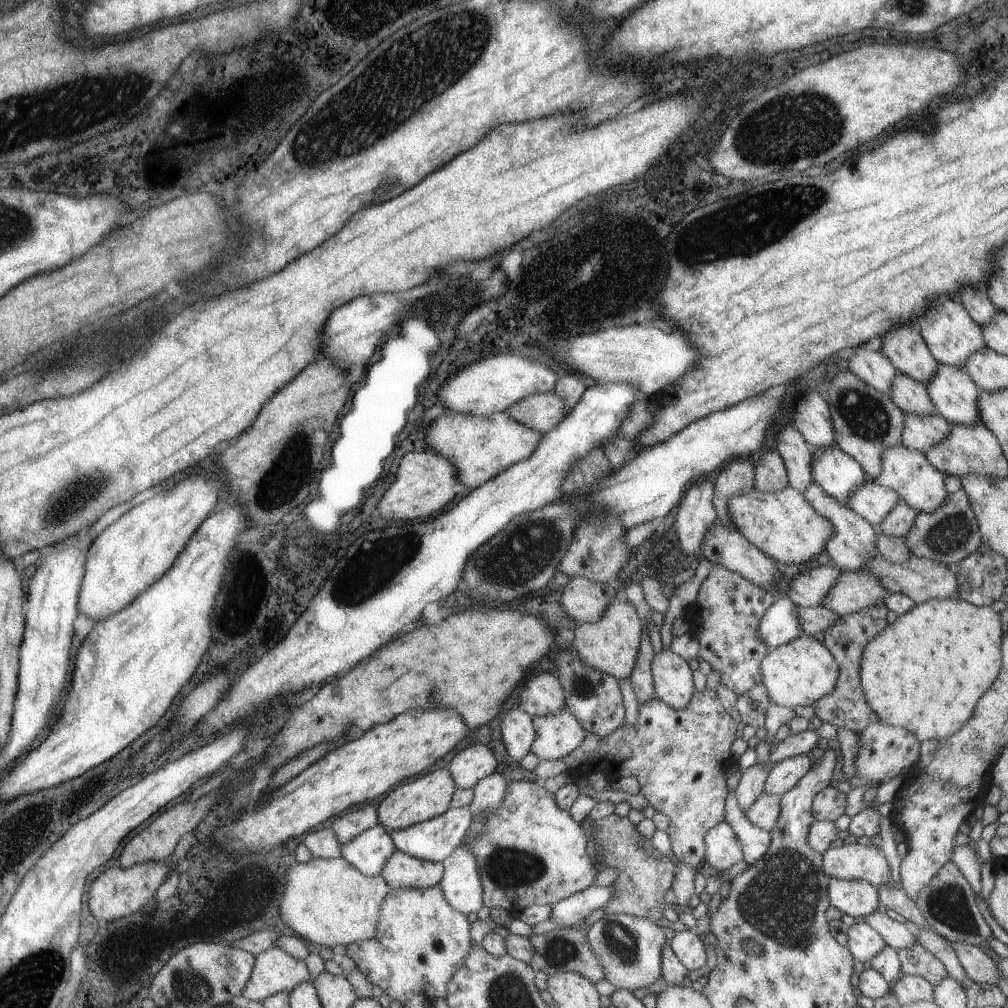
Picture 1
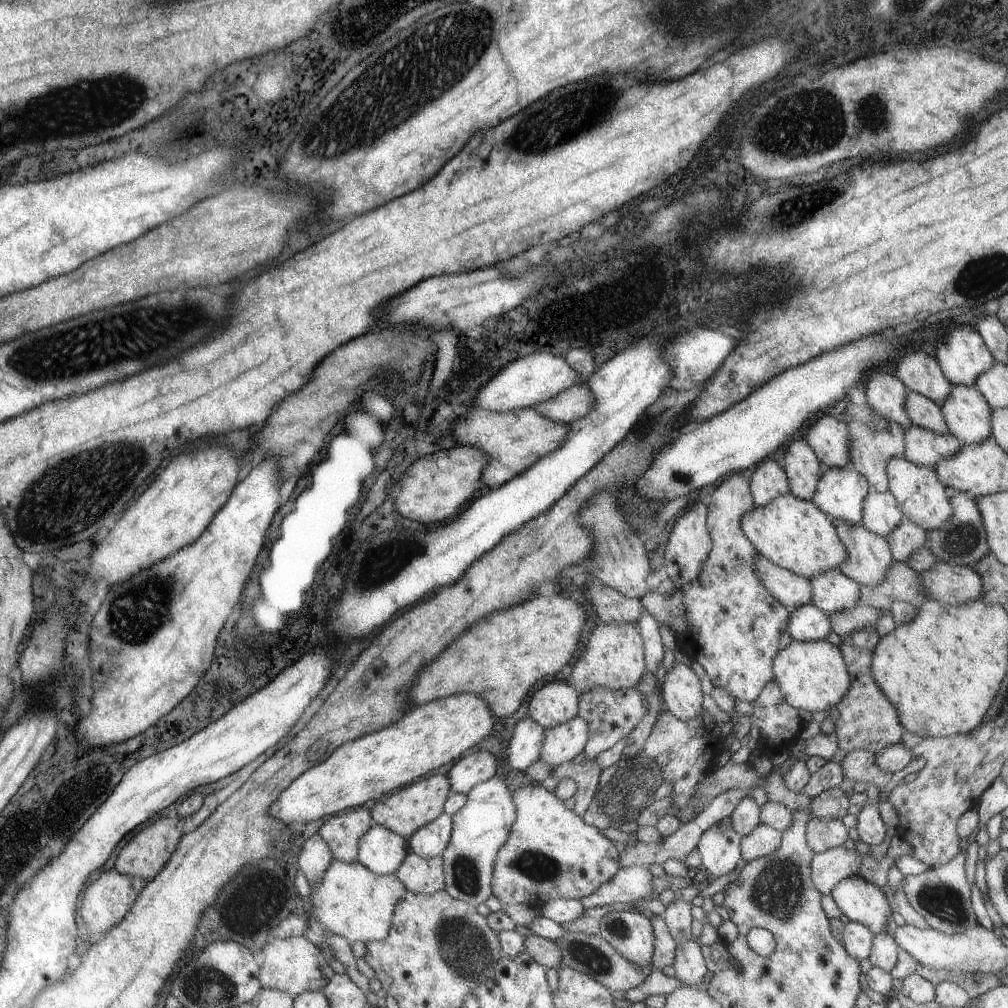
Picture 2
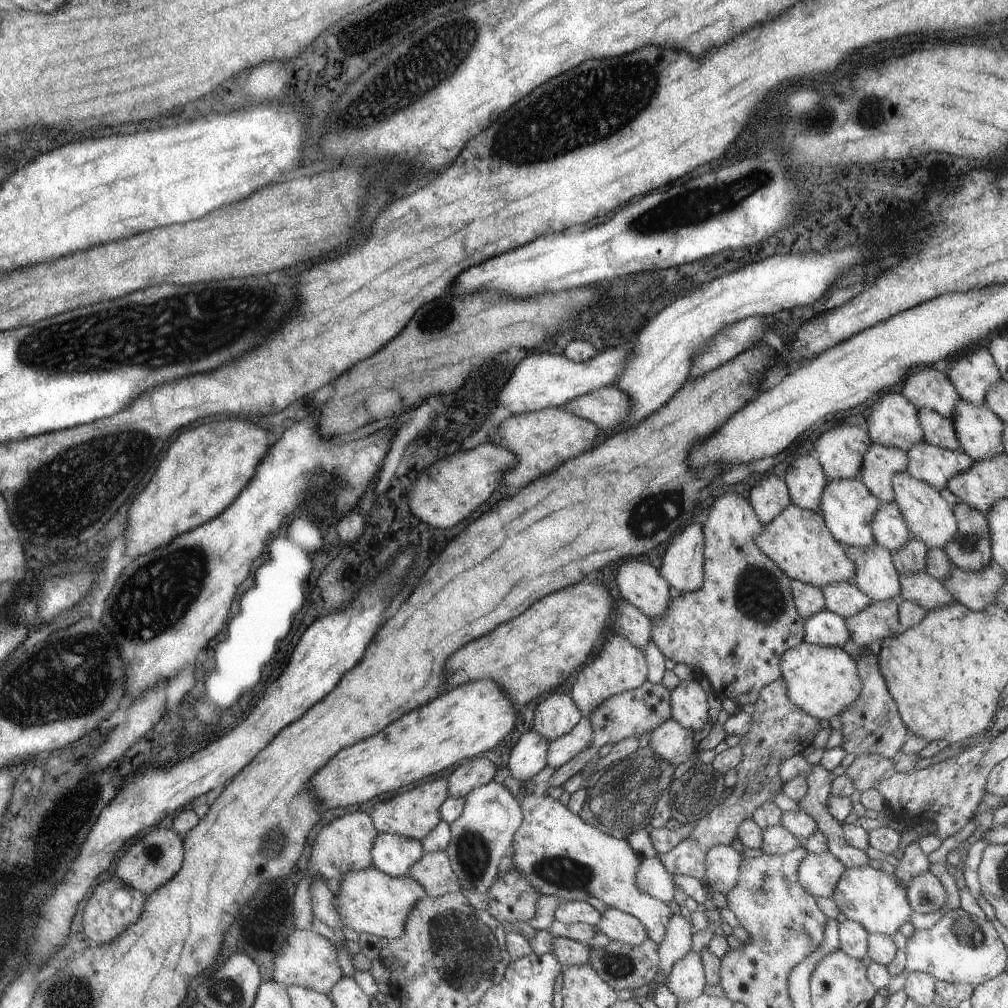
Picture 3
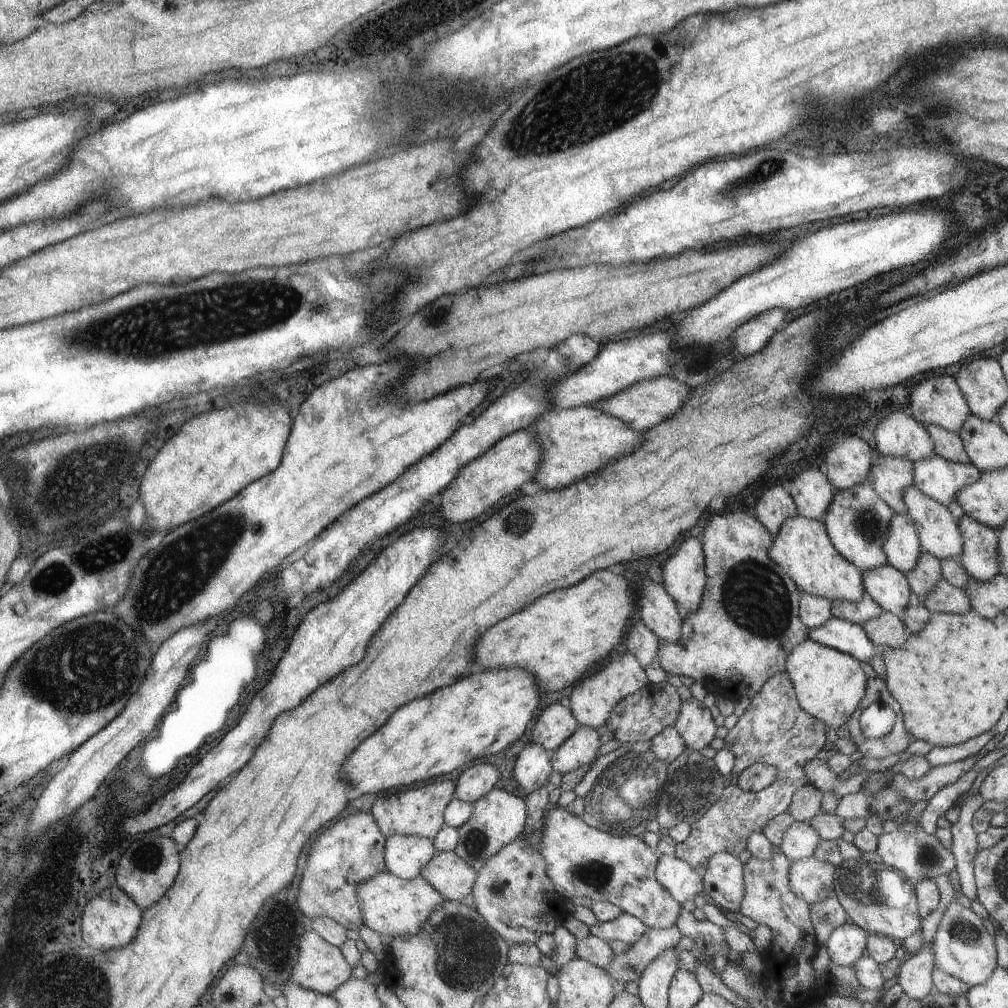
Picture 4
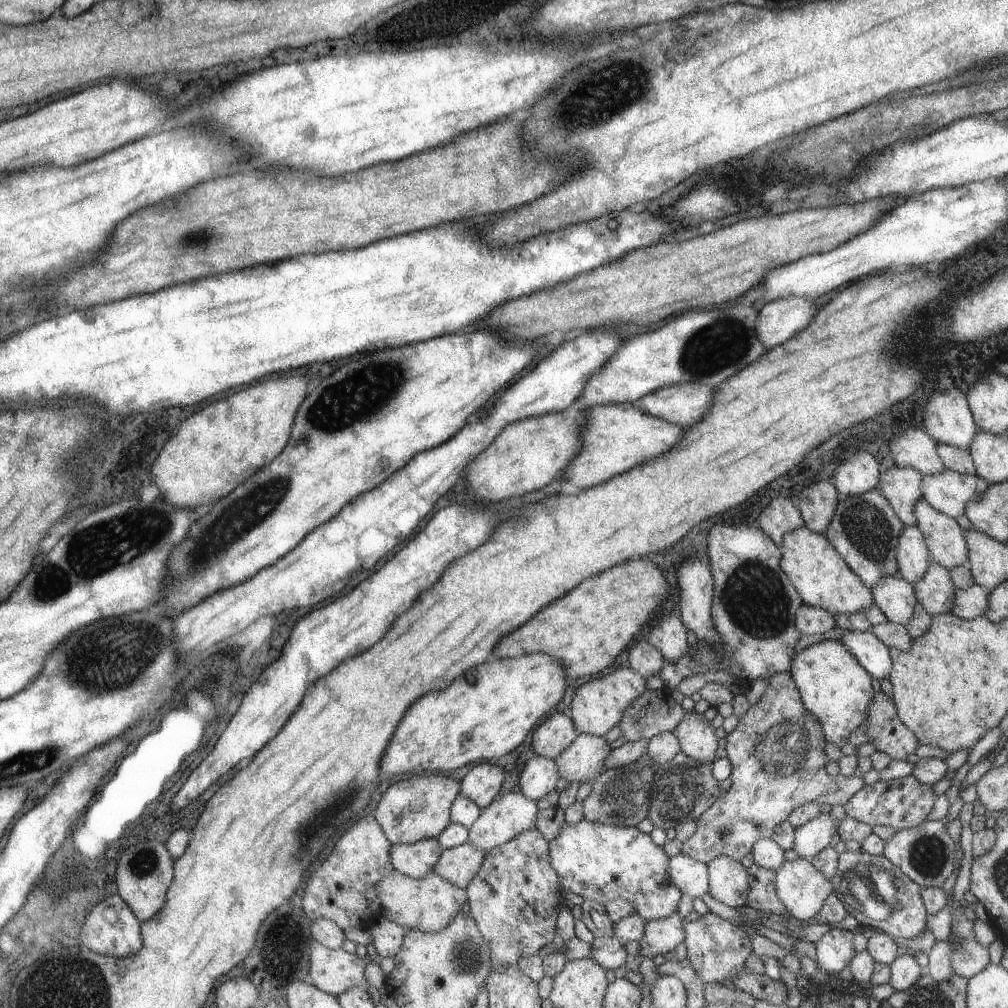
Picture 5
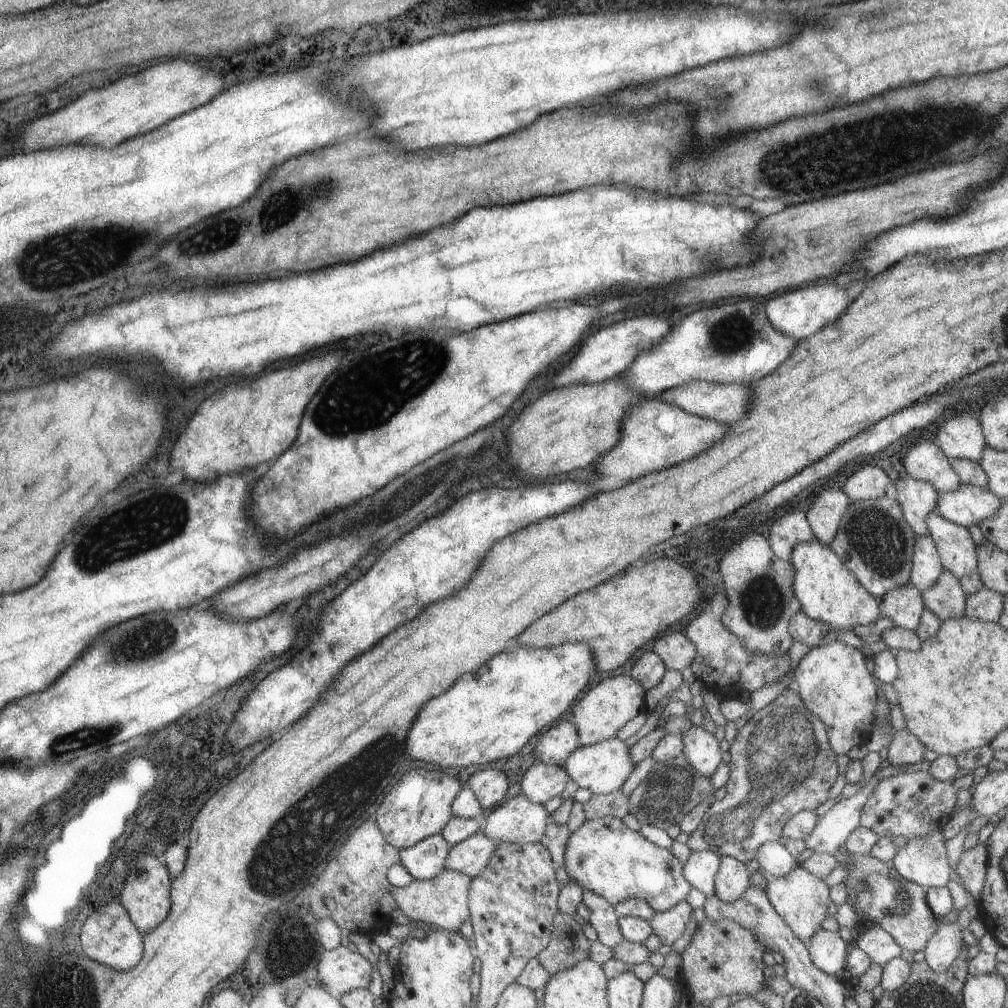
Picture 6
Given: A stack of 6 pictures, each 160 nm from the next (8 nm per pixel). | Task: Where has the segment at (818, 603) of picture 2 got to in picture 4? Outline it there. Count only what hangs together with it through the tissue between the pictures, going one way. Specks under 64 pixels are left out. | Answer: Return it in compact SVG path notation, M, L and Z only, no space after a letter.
M863 593L855 602L833 599L830 601L830 609L833 617L858 625L884 611L867 593Z

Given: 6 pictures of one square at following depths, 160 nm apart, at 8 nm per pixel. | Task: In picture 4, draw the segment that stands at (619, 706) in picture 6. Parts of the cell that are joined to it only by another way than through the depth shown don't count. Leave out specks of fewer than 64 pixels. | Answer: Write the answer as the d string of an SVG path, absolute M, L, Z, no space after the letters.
M625 651L623 654L611 659L599 672L583 678L577 686L573 687L571 694L567 698L569 700L568 708L574 713L580 725L602 731L610 712L619 700L625 699L627 695L641 690L646 686L647 682L648 678L646 677L645 669L639 660L629 651Z

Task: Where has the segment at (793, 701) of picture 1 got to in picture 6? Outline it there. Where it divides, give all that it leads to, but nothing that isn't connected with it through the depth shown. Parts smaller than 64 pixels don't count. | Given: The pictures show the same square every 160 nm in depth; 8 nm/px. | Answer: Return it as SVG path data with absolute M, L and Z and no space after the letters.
M835 640L810 648L794 670L794 689L806 708L823 722L826 736L830 738L830 748L839 756L846 754L853 746L863 746L873 720L875 684L865 668L863 656L858 648Z

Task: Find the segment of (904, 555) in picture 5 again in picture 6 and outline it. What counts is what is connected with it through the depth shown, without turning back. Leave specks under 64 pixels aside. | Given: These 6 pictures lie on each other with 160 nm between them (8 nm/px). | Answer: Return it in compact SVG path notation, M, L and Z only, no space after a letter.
M919 536L914 544L909 584L920 592L929 590L944 571L938 550L929 536Z

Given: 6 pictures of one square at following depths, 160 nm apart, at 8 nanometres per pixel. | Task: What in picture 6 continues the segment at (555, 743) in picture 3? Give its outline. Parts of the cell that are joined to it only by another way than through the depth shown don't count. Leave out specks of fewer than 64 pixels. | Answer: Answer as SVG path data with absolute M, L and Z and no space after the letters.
M612 737L593 745L575 748L561 766L567 772L568 778L579 788L585 788L592 794L607 795L620 789L635 765L631 762L629 747Z

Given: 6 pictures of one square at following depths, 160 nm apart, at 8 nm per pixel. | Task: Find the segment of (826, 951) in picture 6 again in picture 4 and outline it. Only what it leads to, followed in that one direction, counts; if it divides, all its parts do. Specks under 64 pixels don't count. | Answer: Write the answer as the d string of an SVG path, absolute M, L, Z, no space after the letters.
M855 923L840 924L827 937L827 952L830 962L839 966L849 966L857 962L863 954L867 931L861 930Z

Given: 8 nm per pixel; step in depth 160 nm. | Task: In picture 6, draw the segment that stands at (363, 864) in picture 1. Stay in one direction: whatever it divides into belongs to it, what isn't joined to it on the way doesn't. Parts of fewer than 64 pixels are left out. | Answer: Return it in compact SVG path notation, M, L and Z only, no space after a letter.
M438 833L419 840L419 843L411 847L399 849L400 864L412 879L430 880L445 868L450 848Z

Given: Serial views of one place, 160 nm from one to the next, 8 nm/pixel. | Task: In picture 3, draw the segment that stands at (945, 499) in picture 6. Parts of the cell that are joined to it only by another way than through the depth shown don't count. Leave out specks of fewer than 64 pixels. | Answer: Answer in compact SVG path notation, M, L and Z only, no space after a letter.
M927 441L915 443L906 455L905 471L939 490L946 486L949 479L957 473L965 472L974 462L960 448L939 448Z

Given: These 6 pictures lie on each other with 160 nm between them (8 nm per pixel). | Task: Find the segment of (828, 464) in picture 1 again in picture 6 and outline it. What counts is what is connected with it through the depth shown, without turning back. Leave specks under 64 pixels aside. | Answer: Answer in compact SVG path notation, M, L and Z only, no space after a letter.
M888 494L877 500L859 500L849 504L839 518L839 528L830 548L858 578L867 593L880 599L893 588L909 583L916 539L914 530L903 517L902 506Z

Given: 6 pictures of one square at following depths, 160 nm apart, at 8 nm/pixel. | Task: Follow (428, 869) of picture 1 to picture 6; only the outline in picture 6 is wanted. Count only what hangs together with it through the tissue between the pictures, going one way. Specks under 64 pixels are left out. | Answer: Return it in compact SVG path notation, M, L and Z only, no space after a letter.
M475 832L450 848L444 870L461 872L473 879L483 872L497 847L485 834Z

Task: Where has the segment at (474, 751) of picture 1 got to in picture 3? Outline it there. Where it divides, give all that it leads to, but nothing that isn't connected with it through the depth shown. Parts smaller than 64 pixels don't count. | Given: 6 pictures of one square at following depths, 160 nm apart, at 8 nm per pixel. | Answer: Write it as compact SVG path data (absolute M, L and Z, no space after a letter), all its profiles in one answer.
M474 758L457 766L447 777L447 790L452 797L461 798L473 788L489 783L495 766L487 758Z

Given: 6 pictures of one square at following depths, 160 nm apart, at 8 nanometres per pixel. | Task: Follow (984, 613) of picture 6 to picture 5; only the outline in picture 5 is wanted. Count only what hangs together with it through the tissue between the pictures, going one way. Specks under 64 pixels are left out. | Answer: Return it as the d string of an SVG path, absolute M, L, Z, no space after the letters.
M977 583L964 589L955 589L950 613L969 620L984 616L989 592Z

